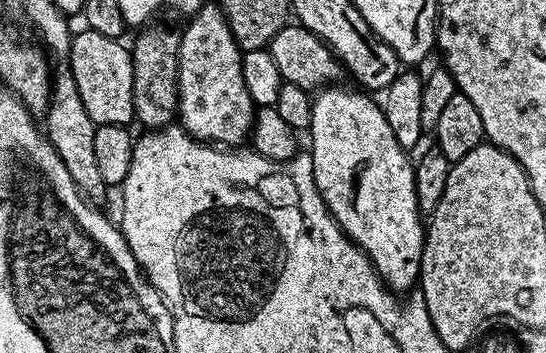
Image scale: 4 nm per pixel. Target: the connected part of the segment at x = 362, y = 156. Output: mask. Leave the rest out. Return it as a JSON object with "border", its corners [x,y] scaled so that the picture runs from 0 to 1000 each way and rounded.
{"border":[[[597,258],[575,280],[575,306],[571,309],[571,343],[568,346],[568,368],[564,391],[568,391],[568,416],[564,433],[575,448],[575,510],[582,527],[582,544],[590,550],[590,567],[597,572],[597,589],[604,598],[604,609],[612,618],[626,657],[652,697],[665,711],[685,751],[692,788],[707,805],[716,827],[727,824],[749,827],[751,810],[764,805],[769,790],[773,762],[773,694],[777,686],[777,620],[766,595],[766,561],[762,558],[762,535],[758,533],[758,476],[760,465],[749,450],[745,431],[725,399],[725,388],[718,388],[718,365],[711,354],[711,343],[703,331],[698,300],[690,289],[683,292],[679,272],[670,263],[654,269],[648,258]]]}

